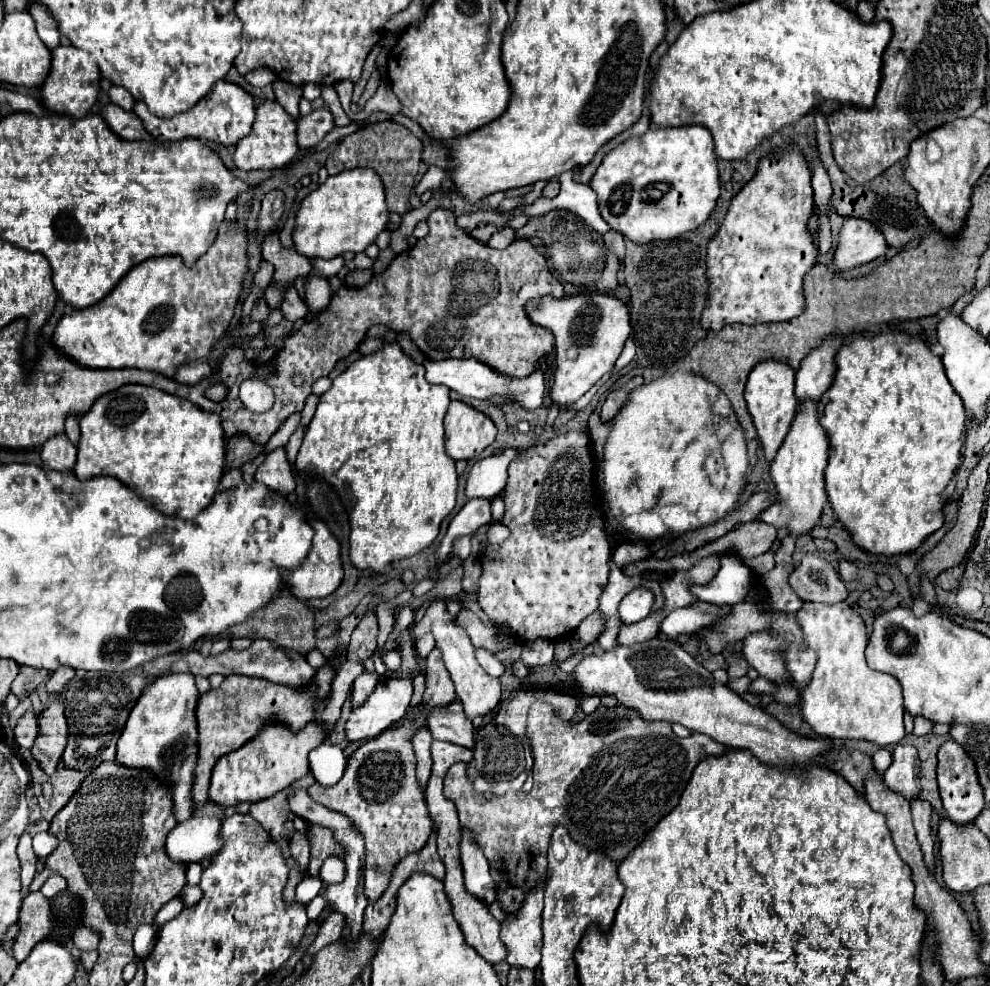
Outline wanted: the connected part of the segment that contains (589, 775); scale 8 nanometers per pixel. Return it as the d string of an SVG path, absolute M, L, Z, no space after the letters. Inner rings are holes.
M535 701L535 703L529 707L529 713L527 713L527 739L529 739L529 743L531 743L533 759L535 759L535 763L533 763L533 779L535 779L535 783L533 783L533 789L531 789L529 793L515 793L515 795L509 795L509 793L507 793L507 795L495 797L495 799L483 797L481 793L477 793L477 791L473 789L473 783L467 779L467 765L465 765L463 761L449 767L449 771L447 771L447 775L445 775L443 793L445 793L447 799L451 799L451 801L457 805L461 825L473 833L475 843L481 847L481 851L483 851L485 857L489 859L491 867L493 867L495 871L499 871L499 873L505 873L505 875L507 875L507 883L509 883L511 887L521 889L521 891L525 893L525 899L523 899L519 911L513 913L513 915L507 915L507 919L501 923L501 941L503 941L503 943L507 945L507 949L509 949L507 963L509 963L511 967L535 969L535 967L539 965L539 959L541 959L539 951L541 951L541 945L543 945L541 909L543 909L543 893L545 893L545 883L547 883L547 879L543 877L543 875L545 875L545 869L547 869L547 845L549 845L549 839L551 839L551 833L555 831L555 827L557 827L557 825L563 825L563 827L569 831L569 835L573 837L573 841L585 845L589 851L603 853L605 857L609 857L613 863L619 865L629 853L633 853L633 849L635 849L639 843L643 843L643 839L647 837L647 833L649 833L667 813L671 813L671 811L677 807L679 797L681 797L685 785L689 783L691 773L693 773L693 769L697 767L697 763L703 761L703 759L709 757L709 755L721 755L721 753L725 751L725 747L723 747L721 743L713 741L711 737L701 735L701 733L691 735L691 737L687 737L687 739L681 739L681 737L677 737L677 735L673 733L669 721L641 721L641 717L637 717L637 713L633 713L633 709L625 709L623 705L617 705L617 707L613 707L613 709L609 709L609 707L597 707L597 711L591 713L591 721L589 721L589 719L583 719L583 721L577 723L577 721L567 721L567 719L563 719L561 715L557 715L555 709L553 709L547 701Z

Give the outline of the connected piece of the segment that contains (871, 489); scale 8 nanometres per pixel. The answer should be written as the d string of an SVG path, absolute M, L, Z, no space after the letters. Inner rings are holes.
M879 331L873 337L867 335L859 335L853 343L843 345L837 355L835 355L835 379L833 385L827 389L827 393L821 397L821 415L819 415L819 423L827 433L829 439L829 463L825 469L825 491L829 491L829 501L833 511L837 513L839 521L849 529L853 541L867 549L869 553L877 553L877 555L899 555L899 553L909 553L915 551L923 539L931 533L935 533L941 525L943 525L943 499L941 493L947 487L947 483L953 477L955 467L959 465L959 449L961 449L961 435L965 431L965 409L963 409L963 401L961 397L955 393L955 389L951 387L941 357L935 355L929 345L919 339L913 337L905 331Z

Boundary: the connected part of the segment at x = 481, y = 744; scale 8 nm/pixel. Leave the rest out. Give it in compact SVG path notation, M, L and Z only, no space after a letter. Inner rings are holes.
M493 719L477 729L473 753L477 771L489 783L515 779L525 769L523 739Z

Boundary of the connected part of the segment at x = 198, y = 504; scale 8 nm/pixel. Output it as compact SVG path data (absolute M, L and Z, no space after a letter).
M123 385L103 397L99 397L93 407L79 419L81 441L77 445L77 463L73 473L79 479L89 479L97 475L111 475L131 487L145 501L153 503L161 513L181 519L193 519L201 509L211 505L219 481L225 471L225 431L221 419L201 407L185 401L177 395L169 395L155 387L145 385Z

